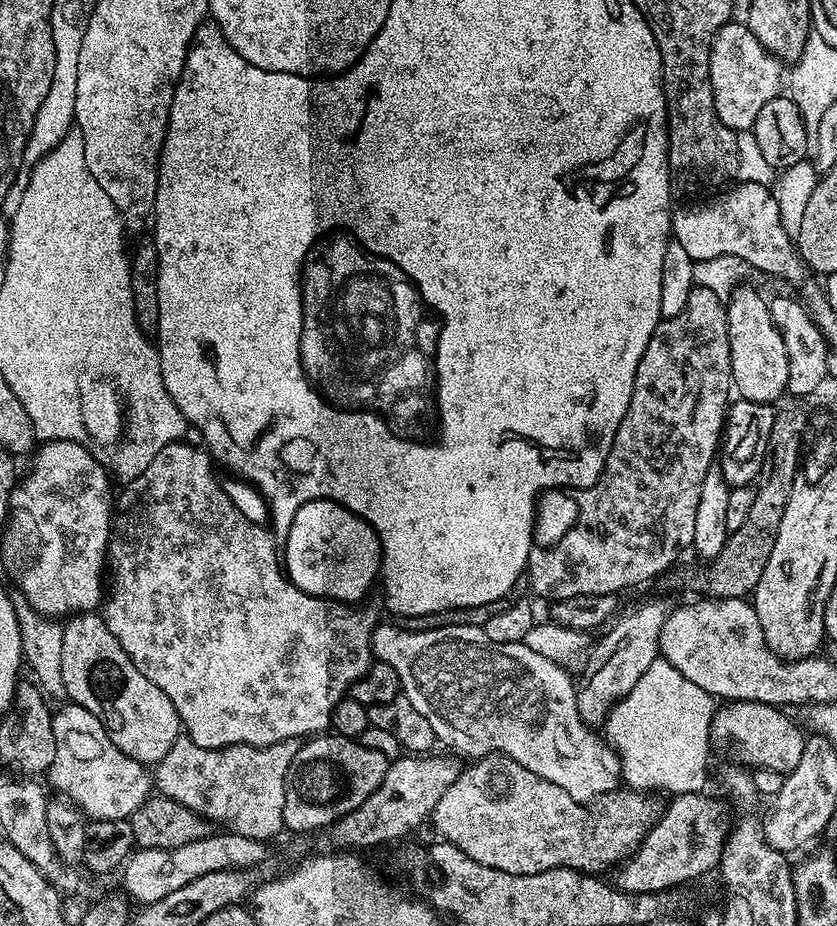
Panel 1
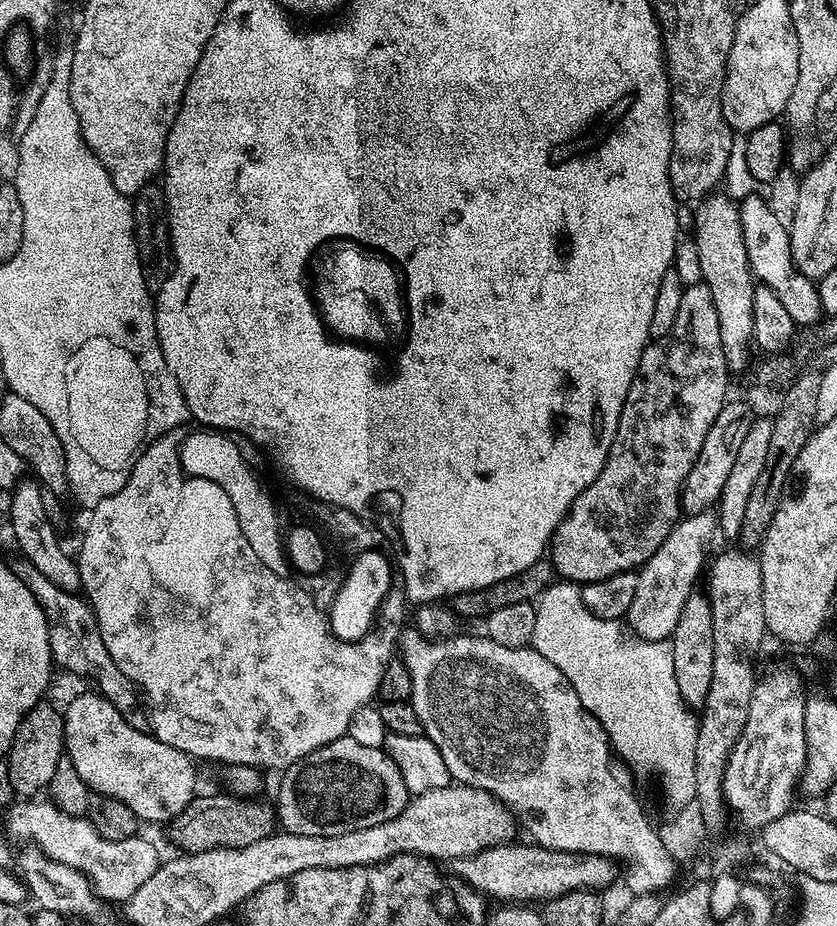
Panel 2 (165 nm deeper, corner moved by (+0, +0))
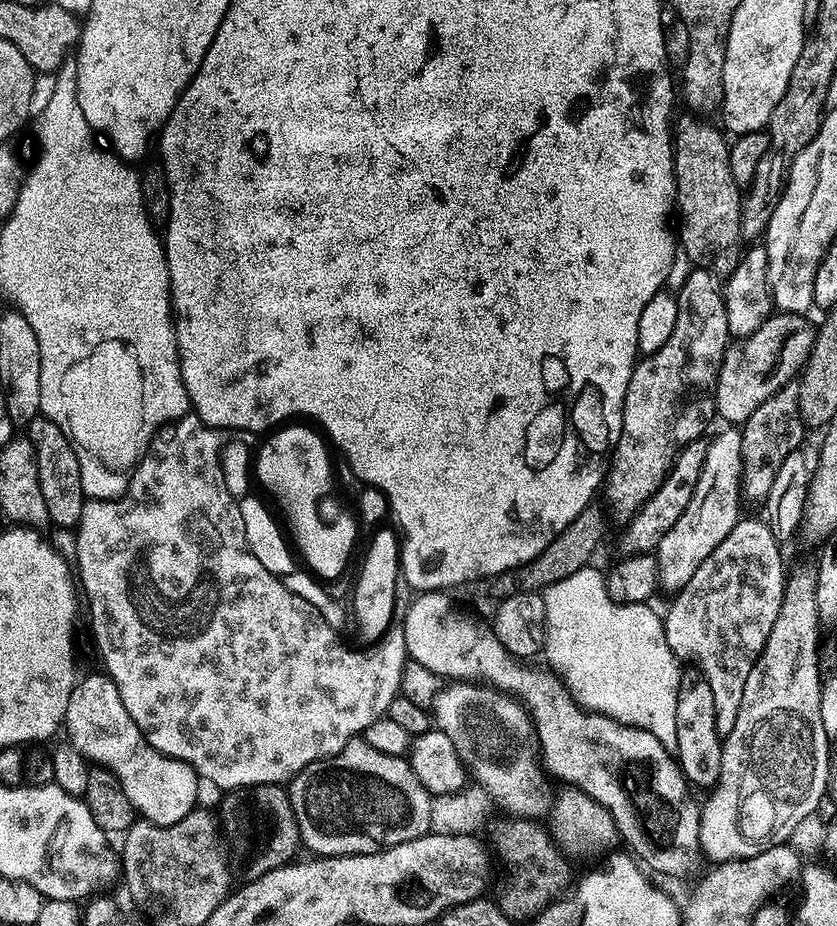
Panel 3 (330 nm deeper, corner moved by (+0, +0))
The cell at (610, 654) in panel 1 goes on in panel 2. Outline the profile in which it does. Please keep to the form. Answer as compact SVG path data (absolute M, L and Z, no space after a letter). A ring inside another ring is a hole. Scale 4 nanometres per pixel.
M712 510L693 516L685 515L670 530L666 542L662 542L662 546L658 546L656 553L639 569L638 594L626 617L627 627L633 637L641 640L667 640L671 637L672 631L678 626L678 618L682 618L686 598L690 598L697 587L696 579L700 576L708 543L717 532L718 516Z

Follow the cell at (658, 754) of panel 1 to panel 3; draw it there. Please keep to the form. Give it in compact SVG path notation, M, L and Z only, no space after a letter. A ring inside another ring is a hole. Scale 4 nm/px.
M589 566L582 570L577 570L575 574L570 574L570 578L562 578L562 582L554 582L554 586L543 589L544 605L546 606L546 638L544 639L543 655L548 656L546 660L547 667L551 668L564 685L570 690L570 694L580 705L590 712L600 712L604 716L608 716L612 720L617 720L619 724L629 724L635 728L646 730L650 734L654 734L654 738L658 738L658 742L662 742L662 746L670 753L676 750L676 699L678 698L678 690L680 689L680 681L682 679L681 661L677 660L674 653L670 650L670 646L666 642L666 634L664 633L664 621L661 613L655 612L651 607L651 603L642 604L619 604L610 598L606 576L603 571L599 572L596 566Z

